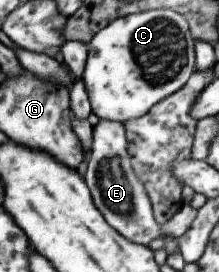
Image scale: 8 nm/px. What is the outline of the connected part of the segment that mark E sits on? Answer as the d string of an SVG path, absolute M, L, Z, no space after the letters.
M100 119L93 127L92 154L88 161L84 182L90 189L96 208L102 212L106 222L116 232L119 232L130 242L146 246L154 238L162 239L164 236L180 238L192 226L198 210L190 204L184 205L176 212L174 219L166 224L158 224L154 216L151 200L142 182L136 178L128 150L126 135L122 122Z

